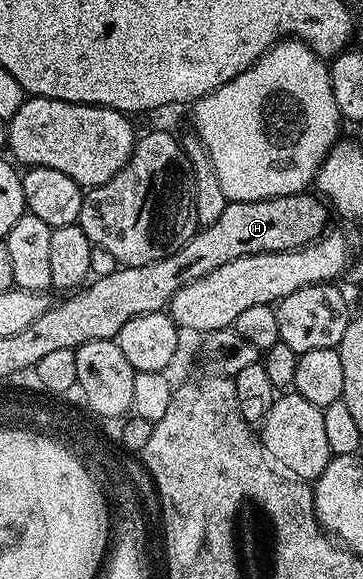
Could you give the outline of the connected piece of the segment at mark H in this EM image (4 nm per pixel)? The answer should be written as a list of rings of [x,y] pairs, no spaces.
[[[310,194],[272,195],[269,199],[245,203],[228,202],[218,221],[201,226],[190,241],[186,241],[186,245],[173,255],[162,257],[162,261],[150,261],[150,265],[120,265],[114,273],[110,273],[110,277],[93,278],[87,285],[63,298],[66,300],[62,303],[55,302],[49,306],[42,317],[20,331],[26,341],[32,343],[32,360],[38,363],[46,353],[75,349],[86,341],[115,339],[130,317],[165,310],[178,289],[190,285],[190,281],[198,277],[206,277],[206,273],[214,273],[214,269],[238,257],[293,251],[307,243],[315,243],[329,230],[330,207],[323,198]]]

